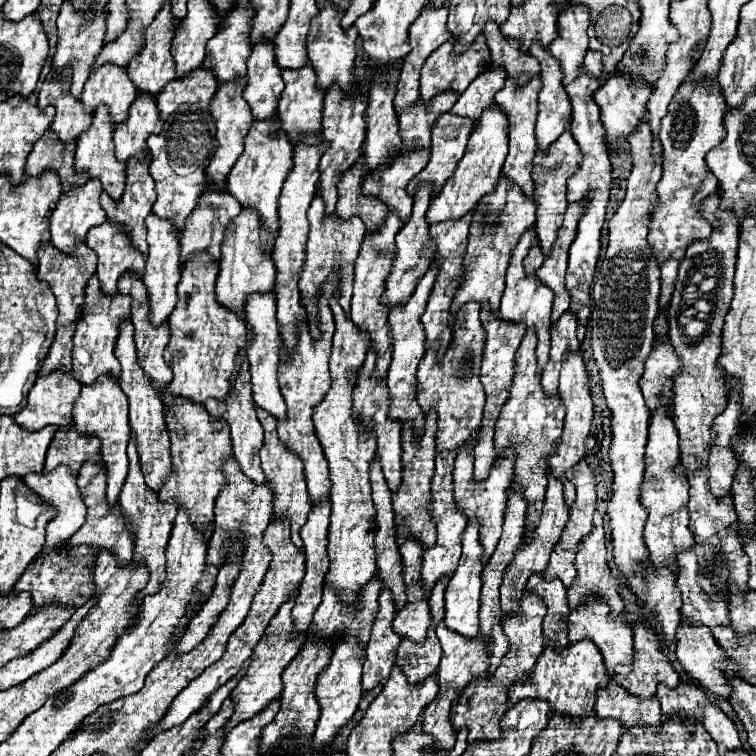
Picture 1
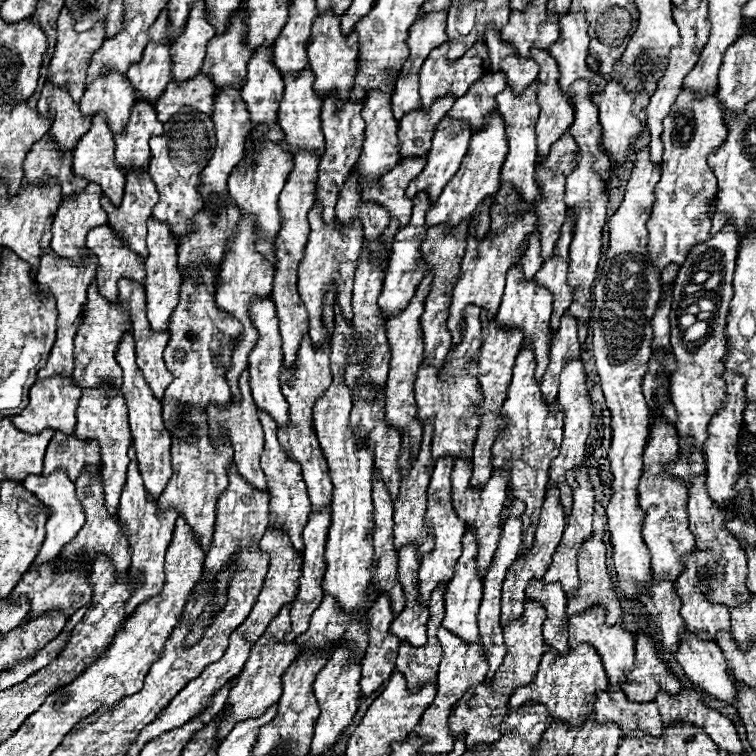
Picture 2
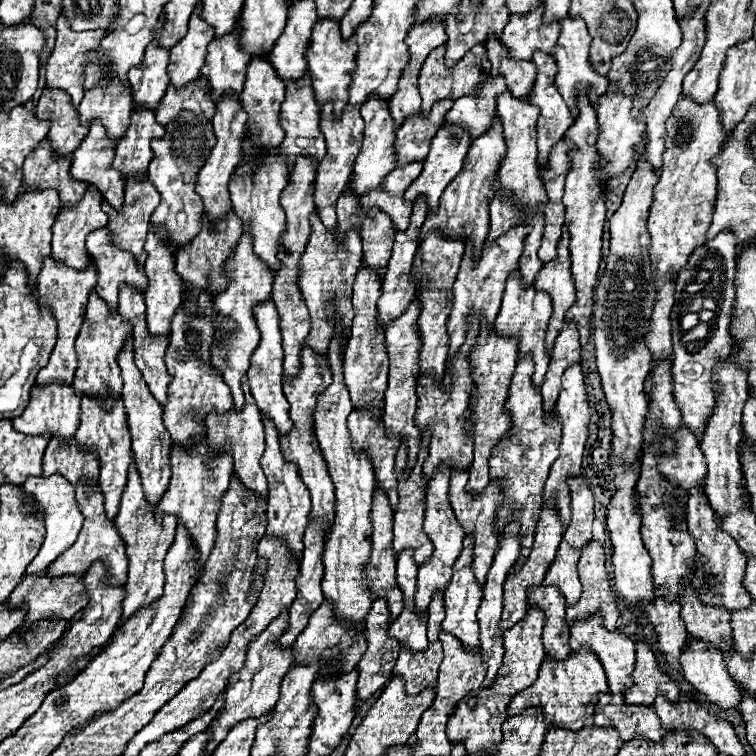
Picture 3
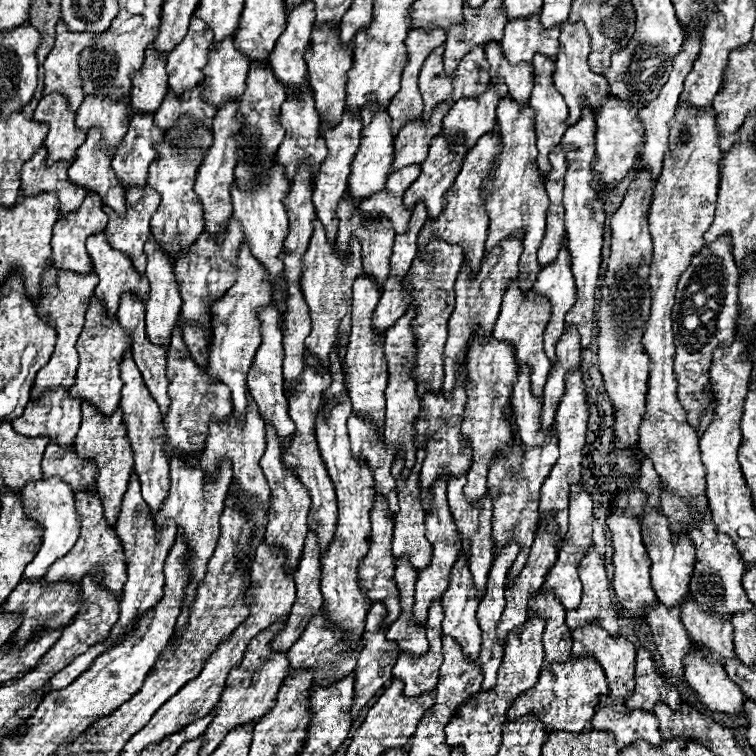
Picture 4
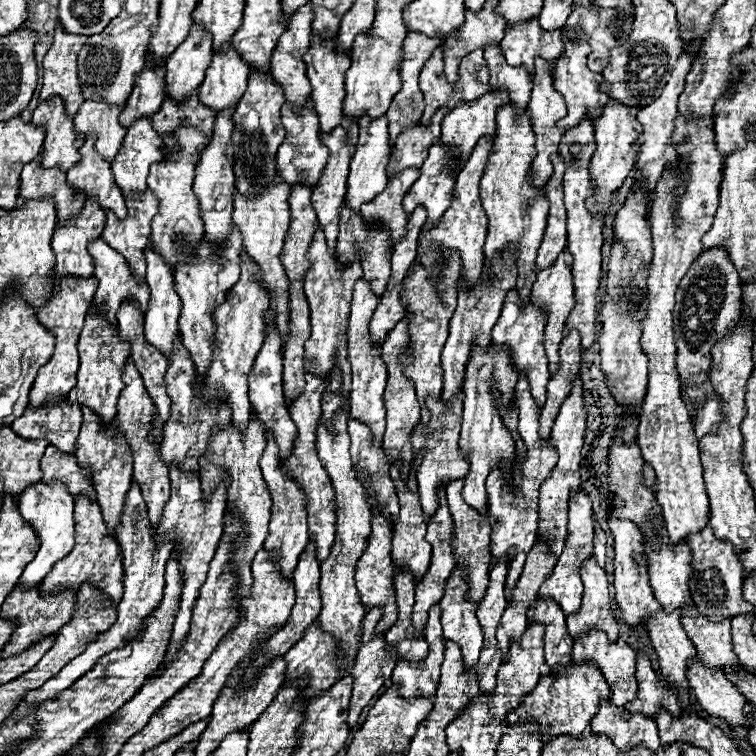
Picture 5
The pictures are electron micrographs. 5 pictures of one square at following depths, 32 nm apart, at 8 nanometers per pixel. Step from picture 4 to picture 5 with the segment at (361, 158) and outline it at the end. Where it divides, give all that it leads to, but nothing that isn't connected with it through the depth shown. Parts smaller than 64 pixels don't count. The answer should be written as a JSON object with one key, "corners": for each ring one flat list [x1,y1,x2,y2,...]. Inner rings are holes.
{"corners":[[364,114,360,118,360,136,358,136,358,146,354,152,354,158,350,162,350,176,348,176,348,192,346,192,346,202,350,208,356,212,360,210,360,204,372,200,372,196,380,194,386,188,388,182,388,168,390,162,390,134,388,134,388,118,382,114,378,118,370,118]]}

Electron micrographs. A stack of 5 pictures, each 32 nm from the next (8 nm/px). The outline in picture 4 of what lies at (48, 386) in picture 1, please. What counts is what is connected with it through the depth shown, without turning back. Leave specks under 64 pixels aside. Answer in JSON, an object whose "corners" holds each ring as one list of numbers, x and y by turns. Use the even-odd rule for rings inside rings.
{"corners":[[56,388,56,390,46,390,44,396,40,396,38,400,32,400,24,414,16,420,12,420,12,428,24,436,32,436,32,438,40,438,40,436,48,436,50,440,56,440,60,446,72,446,76,432,80,428,80,400,70,396,70,390,66,388]]}

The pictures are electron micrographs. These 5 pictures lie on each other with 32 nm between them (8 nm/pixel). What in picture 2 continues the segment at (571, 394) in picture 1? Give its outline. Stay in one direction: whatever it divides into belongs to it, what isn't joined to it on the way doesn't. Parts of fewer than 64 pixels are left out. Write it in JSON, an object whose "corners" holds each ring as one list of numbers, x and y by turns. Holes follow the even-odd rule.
{"corners":[[574,358,574,360,564,364,564,368,560,372,558,402,564,410,564,438,562,438,562,444,560,444,560,454,550,462,550,482,560,484,560,498,562,498,564,512,568,516,574,496,572,496,572,488,564,482,564,474,582,464,584,452,586,452,584,444,586,444,586,438,588,438,588,432,590,432,590,420,592,420,592,402,590,402,590,396,588,396,588,390,586,390,586,374,584,374,584,366,582,366,580,358,578,360]]}

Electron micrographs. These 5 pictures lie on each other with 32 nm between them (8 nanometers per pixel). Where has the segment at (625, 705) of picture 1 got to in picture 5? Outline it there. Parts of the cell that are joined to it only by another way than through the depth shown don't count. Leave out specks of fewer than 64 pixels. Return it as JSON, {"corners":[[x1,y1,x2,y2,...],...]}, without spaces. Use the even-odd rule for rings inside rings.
{"corners":[[602,700,596,716,590,722,594,734,606,734,612,738,620,754,628,752,632,744,644,742,654,752,660,750,660,738,656,720,640,712,628,712,624,706,612,704,612,700]]}

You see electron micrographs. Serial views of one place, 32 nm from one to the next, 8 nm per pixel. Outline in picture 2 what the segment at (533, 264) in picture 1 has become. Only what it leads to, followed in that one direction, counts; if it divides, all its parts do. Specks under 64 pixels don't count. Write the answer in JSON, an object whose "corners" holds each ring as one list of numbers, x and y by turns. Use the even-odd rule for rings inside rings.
{"corners":[[538,226,536,230,532,232,530,236,530,244,528,244,528,250,526,254,522,256,522,270,524,270,524,276,530,280,534,278,534,274,542,268,542,256,540,256,540,238,538,238]]}

